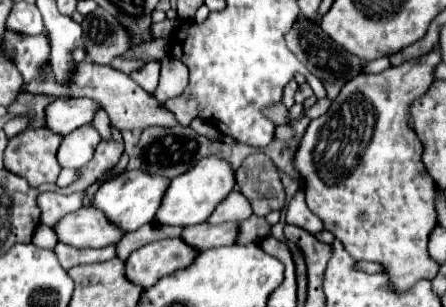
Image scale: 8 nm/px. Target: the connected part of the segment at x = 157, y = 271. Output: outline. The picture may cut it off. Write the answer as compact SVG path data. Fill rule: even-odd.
M163 238L149 242L131 252L127 258L127 278L143 288L151 288L163 276L191 266L197 256L199 250L191 250L191 246L187 242L181 242L181 238Z

